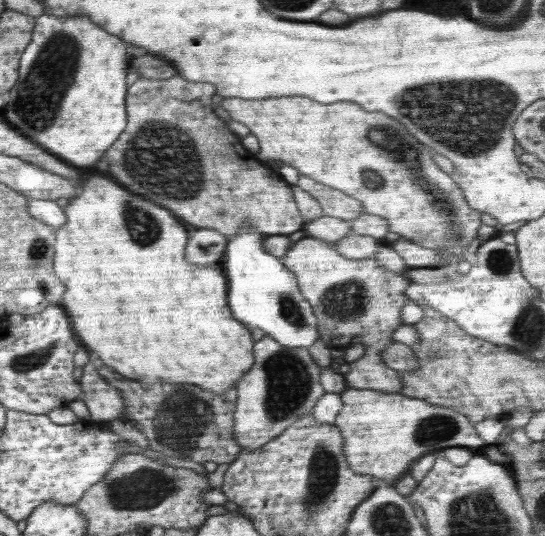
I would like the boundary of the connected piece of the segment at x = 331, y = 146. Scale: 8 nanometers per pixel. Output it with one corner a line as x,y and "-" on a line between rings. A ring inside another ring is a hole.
291,96
283,97
283,99
263,100
224,98
223,101
221,101
221,108
229,113
233,122
238,122
243,126
246,126
250,133
257,137
261,149
257,154
257,159
260,159
263,164
268,165
268,161
275,160
279,164
291,165
291,167
295,167
295,169
298,170
301,176
316,179
322,184
328,185
336,190
344,191
347,195
350,195
352,198
360,201
367,214
377,215
385,219
385,221
387,221
389,231
398,233
401,238
405,238
406,240
422,245
423,247
435,250
439,253
445,253
445,255
442,255
442,257
445,257
445,261
436,263
436,265
433,265
433,267
456,267
459,261
463,259
463,253
465,250
469,248
471,243
473,244
473,241
477,241
477,230
483,225
481,221
482,213
469,207
469,204
465,201
462,190
459,189
459,186
455,183
455,180
450,175
445,175
445,171
441,171
441,169
439,169
439,167
433,163
433,159
431,159
431,149
427,149
425,145
417,143
417,141
415,141
415,139
413,139
413,137
407,133
407,129
405,129
405,127
403,127
399,121
395,121
395,119
387,117
385,113
363,111
361,107
357,107
357,105
349,103
349,101
345,101
345,103
333,103
333,105
321,105
321,103
317,103
317,101
313,101
313,99
307,99
307,97

